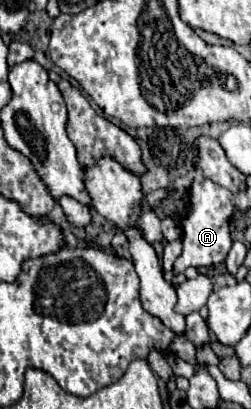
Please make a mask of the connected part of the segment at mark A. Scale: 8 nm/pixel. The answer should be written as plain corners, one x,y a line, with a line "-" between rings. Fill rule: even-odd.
200,181
192,183
190,187
190,213
182,221
182,243
184,251
174,263
174,273
184,273
186,267
208,267
218,265
226,259
232,237
230,237
230,217
234,213
234,197
228,189
212,183
212,181

